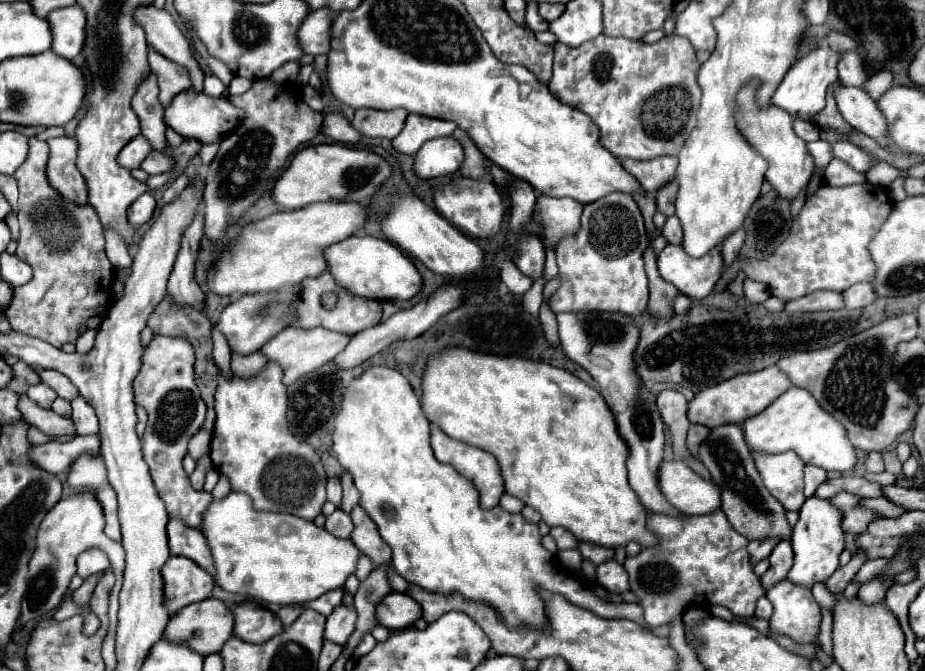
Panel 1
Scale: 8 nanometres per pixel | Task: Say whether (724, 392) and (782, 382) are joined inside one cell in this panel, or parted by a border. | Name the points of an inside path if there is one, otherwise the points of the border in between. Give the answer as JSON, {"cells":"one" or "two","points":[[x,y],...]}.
{"cells":"one","points":[[753,388]]}

